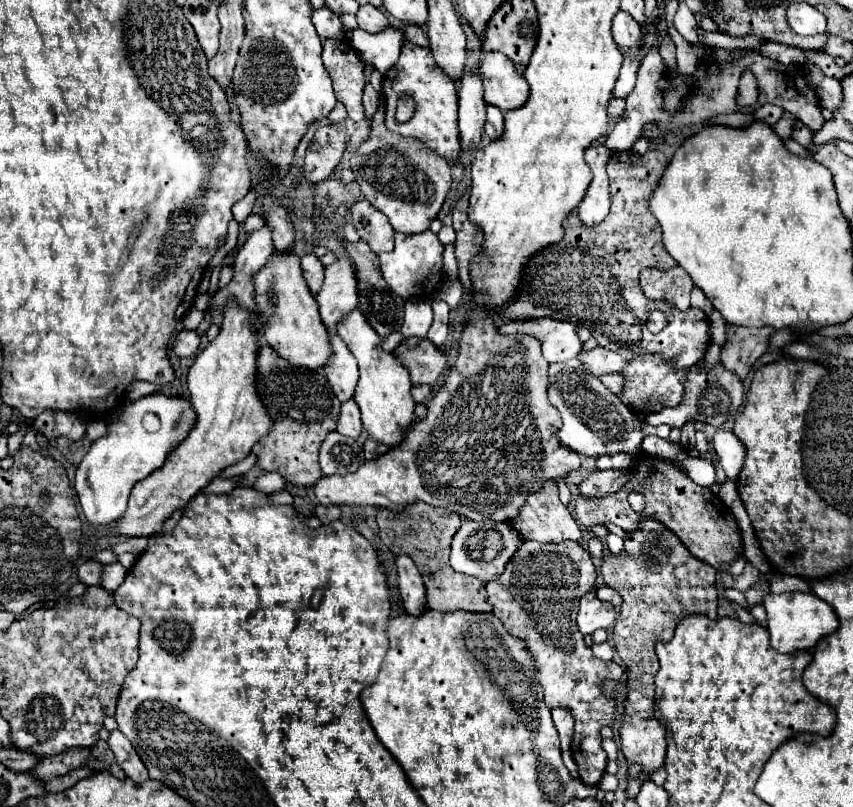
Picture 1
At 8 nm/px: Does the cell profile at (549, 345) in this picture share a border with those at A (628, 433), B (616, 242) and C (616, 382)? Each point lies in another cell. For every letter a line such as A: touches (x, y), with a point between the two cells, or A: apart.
A: touches (563, 362)
B: touches (543, 317)
C: apart

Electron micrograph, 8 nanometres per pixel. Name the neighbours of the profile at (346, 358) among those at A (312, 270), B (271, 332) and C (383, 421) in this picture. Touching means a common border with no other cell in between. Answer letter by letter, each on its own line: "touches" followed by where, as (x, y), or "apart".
A: apart
B: touches (331, 351)
C: touches (353, 357)

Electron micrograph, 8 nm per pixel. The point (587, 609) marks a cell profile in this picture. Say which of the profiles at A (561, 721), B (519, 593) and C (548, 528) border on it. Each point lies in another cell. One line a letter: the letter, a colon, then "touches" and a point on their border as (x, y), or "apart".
A: apart
B: touches (576, 611)
C: apart

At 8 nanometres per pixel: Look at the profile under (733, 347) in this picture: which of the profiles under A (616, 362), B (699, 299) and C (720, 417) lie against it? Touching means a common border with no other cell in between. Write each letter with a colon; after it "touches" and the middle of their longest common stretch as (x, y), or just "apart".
A: apart
B: apart
C: touches (731, 371)

